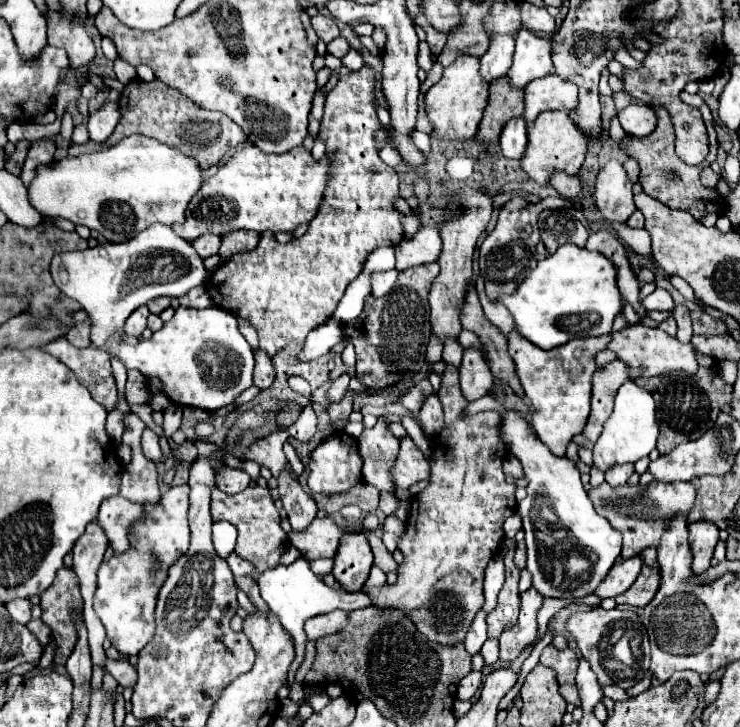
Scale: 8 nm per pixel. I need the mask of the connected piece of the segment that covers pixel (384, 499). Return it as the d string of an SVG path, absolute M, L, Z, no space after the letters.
M380 492L379 508L386 516L392 515L398 507L398 500L395 492Z

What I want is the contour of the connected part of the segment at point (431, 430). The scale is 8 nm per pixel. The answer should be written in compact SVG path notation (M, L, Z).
M430 392L424 402L422 402L422 410L420 410L420 422L422 422L422 428L430 434L430 436L436 436L440 434L442 430L442 404L436 396L436 392Z

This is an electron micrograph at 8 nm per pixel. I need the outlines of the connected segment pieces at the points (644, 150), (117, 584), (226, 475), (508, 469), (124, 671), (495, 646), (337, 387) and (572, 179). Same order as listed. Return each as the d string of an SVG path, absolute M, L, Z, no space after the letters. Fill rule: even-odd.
M682 92L680 98L682 98L682 102L696 106L704 114L704 122L706 122L706 128L708 128L708 136L712 138L712 150L710 150L710 156L702 164L688 166L688 164L682 164L682 160L678 160L678 156L674 152L674 142L676 142L674 124L672 124L672 118L670 118L668 110L662 108L662 106L654 106L658 124L656 124L656 130L650 136L646 136L646 138L628 138L620 146L628 152L628 156L632 156L632 158L638 160L640 170L642 170L640 172L640 184L642 184L642 188L644 188L644 192L648 196L656 198L658 202L666 204L672 210L684 210L684 212L690 212L696 220L702 220L706 214L714 214L714 212L720 212L722 214L724 212L724 200L722 198L714 200L716 196L720 196L718 190L706 188L700 182L700 172L706 166L710 166L710 162L716 160L718 140L716 140L716 130L714 130L714 118L712 118L712 112L706 106L706 102L698 94L688 94L688 92Z
M186 486L170 488L166 494L162 494L160 504L146 504L144 508L146 520L130 528L130 536L134 536L134 548L130 548L126 556L114 556L100 566L98 590L94 594L94 610L100 616L106 634L112 640L112 646L116 646L124 656L138 654L154 636L156 594L160 590L160 584L166 580L170 564L174 564L190 544L190 502ZM154 564L162 564L162 572L158 572L158 584L150 584L150 568L154 568Z
M226 468L226 472L222 472L222 476L218 476L218 488L226 494L238 494L240 490L248 488L250 480L252 478L244 470Z
M510 456L506 462L504 462L504 474L510 476L512 480L518 480L518 478L524 478L524 470L522 470L522 464L516 456Z
M106 658L104 664L106 664L106 672L112 674L122 688L136 684L136 668L128 660L112 660L112 658Z
M488 639L482 646L480 653L484 658L485 665L492 665L499 659L499 641Z
M350 372L338 376L338 378L332 382L332 388L330 388L330 392L328 392L328 398L332 398L332 400L340 400L340 396L344 394L344 390L348 390L348 382L350 382L350 378L352 378Z
M554 170L550 176L550 186L554 186L562 196L578 196L580 194L580 182L576 176L570 176L562 170Z

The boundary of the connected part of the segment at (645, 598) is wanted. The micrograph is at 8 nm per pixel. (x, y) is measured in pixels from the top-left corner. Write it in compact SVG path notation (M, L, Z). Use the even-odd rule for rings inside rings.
M658 564L642 566L642 572L634 582L634 586L630 586L622 596L618 596L616 602L640 608L654 598L656 590L658 590Z

